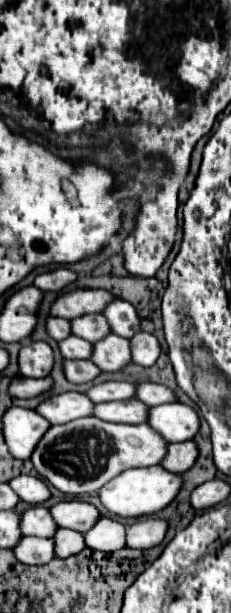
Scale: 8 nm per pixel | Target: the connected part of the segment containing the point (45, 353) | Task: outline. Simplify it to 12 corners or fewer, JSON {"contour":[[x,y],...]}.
{"contour":[[46,341],[24,343],[20,375],[46,377],[54,353]]}

